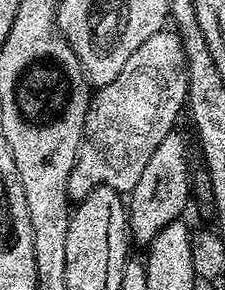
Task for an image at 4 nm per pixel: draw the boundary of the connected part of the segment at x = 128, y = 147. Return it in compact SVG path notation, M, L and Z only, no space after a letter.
M175 30L153 34L133 50L121 74L92 95L85 118L83 145L69 174L67 194L72 201L85 199L93 190L112 188L130 194L141 179L153 150L176 127L179 111L187 103L187 59L183 37Z

